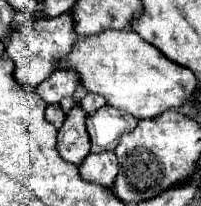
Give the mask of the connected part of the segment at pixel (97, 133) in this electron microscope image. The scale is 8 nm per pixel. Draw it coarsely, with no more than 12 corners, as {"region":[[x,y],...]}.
{"region":[[116,108],[90,114],[92,152],[118,146],[140,120]]}

